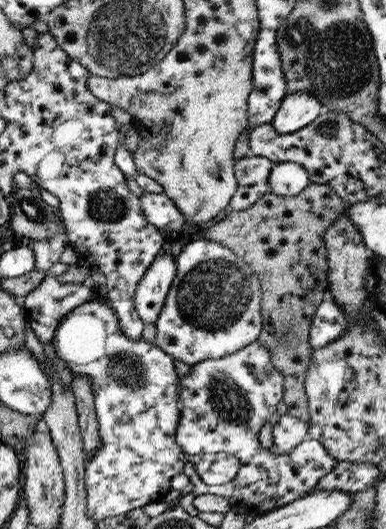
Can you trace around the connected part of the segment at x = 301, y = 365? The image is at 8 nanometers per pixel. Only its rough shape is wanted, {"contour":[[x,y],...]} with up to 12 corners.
{"contour":[[311,183],[268,192],[204,236],[263,290],[257,338],[310,426],[313,317],[327,297],[325,232],[344,201]]}

